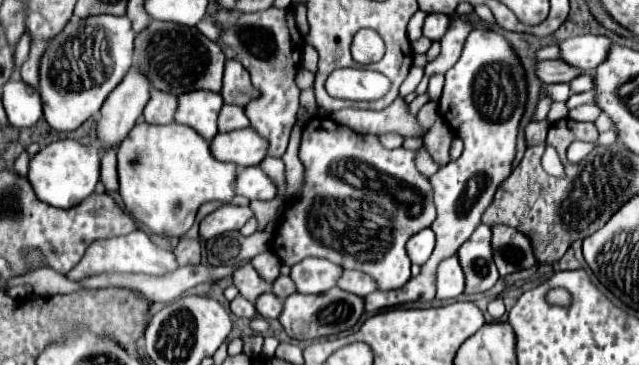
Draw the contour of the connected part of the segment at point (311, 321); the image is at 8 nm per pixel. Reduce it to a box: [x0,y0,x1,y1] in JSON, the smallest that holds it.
[280,288,364,340]

